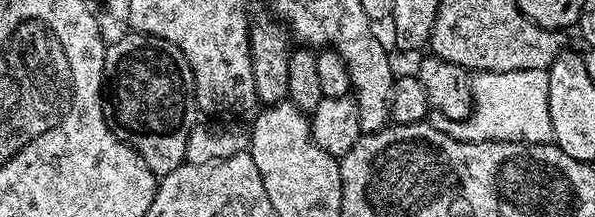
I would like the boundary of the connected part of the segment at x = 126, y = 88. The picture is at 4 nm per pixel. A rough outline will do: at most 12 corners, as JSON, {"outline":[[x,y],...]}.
{"outline":[[147,33],[106,51],[110,129],[190,137],[200,110],[184,51]]}

